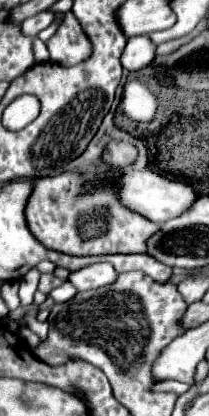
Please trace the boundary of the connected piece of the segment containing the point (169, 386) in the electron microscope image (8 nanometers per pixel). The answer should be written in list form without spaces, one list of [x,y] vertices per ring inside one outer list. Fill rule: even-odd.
[[[166,380],[162,382],[155,383],[152,386],[152,391],[155,392],[173,392],[178,395],[181,395],[188,391],[190,386],[185,383],[181,383],[174,380]]]

